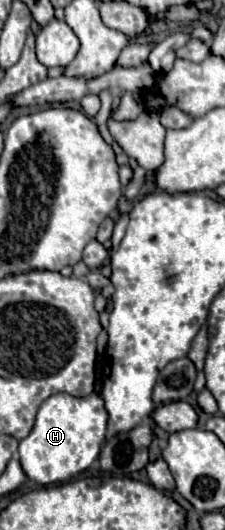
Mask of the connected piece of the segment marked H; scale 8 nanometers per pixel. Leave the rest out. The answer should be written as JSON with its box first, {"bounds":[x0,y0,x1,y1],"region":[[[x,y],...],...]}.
{"bounds":[18,392,108,484],"region":[[[66,392],[54,394],[40,404],[32,432],[20,440],[18,456],[26,476],[38,484],[54,484],[76,478],[100,454],[106,436],[108,412],[98,392],[88,396],[70,396]]]}

